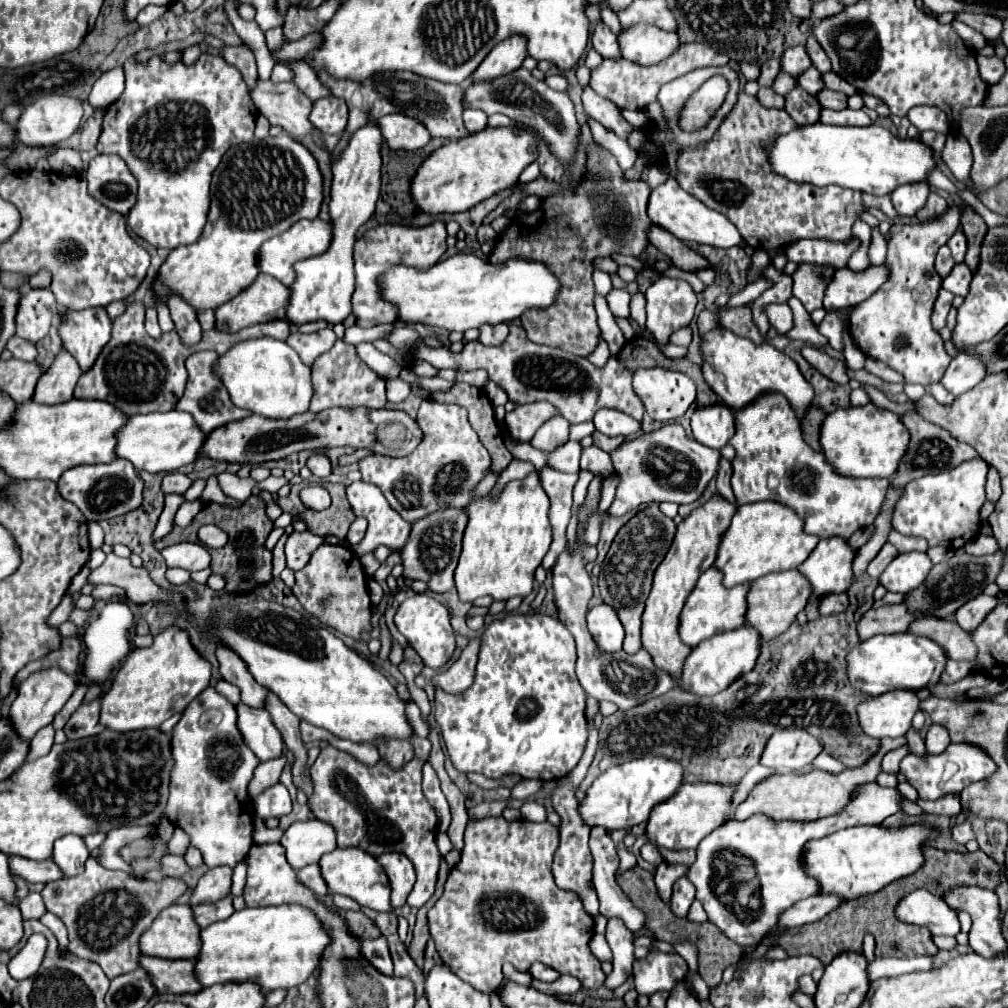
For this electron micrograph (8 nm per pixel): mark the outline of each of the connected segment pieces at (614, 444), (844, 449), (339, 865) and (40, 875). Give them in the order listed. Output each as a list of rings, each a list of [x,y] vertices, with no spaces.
[[[594,432],[592,438],[594,438],[594,444],[596,444],[600,450],[604,450],[604,452],[614,452],[614,450],[622,444],[622,440],[624,440],[624,438],[620,438],[620,436],[610,438],[610,436],[604,436],[604,434],[600,434],[600,432]]]
[[[874,406],[842,408],[828,414],[820,428],[820,446],[826,462],[836,474],[848,478],[890,478],[896,472],[900,456],[908,446],[908,430],[900,424],[900,416]]]
[[[336,848],[330,854],[324,854],[318,862],[320,872],[324,876],[324,882],[330,892],[350,896],[360,906],[372,908],[376,912],[394,912],[390,904],[390,884],[388,876],[380,868],[374,856],[368,856],[366,852],[360,852],[360,848]]]
[[[10,856],[10,868],[12,874],[22,876],[28,882],[52,882],[52,880],[60,880],[64,878],[62,870],[54,864],[54,860],[46,860],[46,862],[30,862],[30,860],[20,860],[20,856]]]

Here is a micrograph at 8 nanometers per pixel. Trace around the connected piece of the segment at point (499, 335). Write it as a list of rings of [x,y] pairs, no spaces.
[[[500,324],[496,328],[492,326],[480,328],[480,342],[486,346],[498,346],[506,340],[506,336],[508,336],[508,324]]]

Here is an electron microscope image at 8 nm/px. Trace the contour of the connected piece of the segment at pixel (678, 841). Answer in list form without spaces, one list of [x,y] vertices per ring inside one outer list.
[[[694,782],[694,784],[682,784],[668,800],[668,804],[660,804],[656,812],[652,812],[648,820],[648,838],[656,846],[672,848],[672,850],[686,850],[696,848],[714,828],[720,824],[726,824],[732,816],[732,796],[734,786],[724,784],[712,784],[712,782]]]

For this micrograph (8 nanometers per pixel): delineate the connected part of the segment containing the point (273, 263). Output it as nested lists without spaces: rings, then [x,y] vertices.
[[[316,218],[316,220],[300,220],[290,230],[286,230],[284,234],[274,236],[274,238],[270,238],[270,240],[266,240],[262,244],[258,266],[260,266],[260,270],[264,274],[270,274],[270,276],[278,278],[284,286],[292,286],[292,282],[296,280],[294,264],[298,260],[324,254],[328,250],[330,242],[332,242],[332,224],[330,222],[324,222],[320,218]]]

